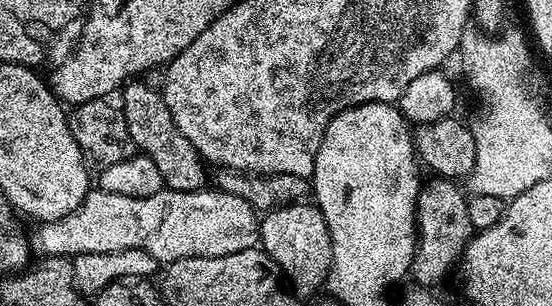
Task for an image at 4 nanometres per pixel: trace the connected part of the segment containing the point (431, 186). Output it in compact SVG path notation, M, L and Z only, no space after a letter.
M444 178L426 179L421 186L421 193L417 195L417 249L413 255L413 266L411 269L411 280L414 285L422 288L432 289L449 271L458 267L459 261L464 257L465 247L469 239L474 236L475 229L471 226L471 217L467 215L469 205L466 193L460 192L458 185L452 180Z

